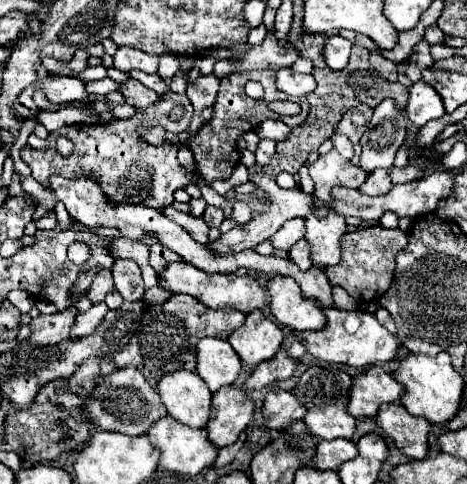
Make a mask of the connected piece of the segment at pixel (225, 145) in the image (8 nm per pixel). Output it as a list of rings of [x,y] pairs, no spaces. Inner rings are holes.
[[[258,69],[258,71],[248,71],[248,73],[230,73],[228,77],[220,79],[220,91],[214,103],[214,121],[208,121],[202,125],[202,129],[194,135],[194,139],[186,141],[194,153],[196,159],[196,171],[202,175],[206,183],[214,179],[228,179],[240,159],[236,139],[250,129],[256,129],[264,119],[272,115],[270,103],[272,101],[288,101],[290,95],[282,93],[276,87],[276,71],[274,69]],[[246,81],[258,81],[264,87],[264,97],[262,99],[252,99],[244,93]]]

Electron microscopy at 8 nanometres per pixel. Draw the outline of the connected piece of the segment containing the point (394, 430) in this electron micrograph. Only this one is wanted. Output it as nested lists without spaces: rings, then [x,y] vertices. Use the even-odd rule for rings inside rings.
[[[390,403],[382,405],[376,421],[394,439],[396,447],[404,451],[404,455],[412,459],[424,459],[428,455],[432,423],[424,417],[414,417],[400,403]]]

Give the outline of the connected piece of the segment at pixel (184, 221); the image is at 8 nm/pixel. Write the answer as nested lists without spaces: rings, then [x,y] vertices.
[[[172,205],[162,209],[162,215],[172,219],[172,221],[176,221],[180,227],[184,227],[198,243],[208,243],[208,229],[210,227],[202,219],[196,219],[196,217],[188,215],[188,213],[182,213],[182,211],[174,209]]]

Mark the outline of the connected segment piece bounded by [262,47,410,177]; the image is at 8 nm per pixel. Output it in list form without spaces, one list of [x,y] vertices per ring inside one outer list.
[[[354,47],[354,57],[350,59],[350,63],[352,63],[352,71],[328,69],[328,77],[316,77],[316,83],[318,83],[316,89],[306,95],[306,99],[310,103],[310,111],[308,111],[306,121],[298,127],[292,127],[292,131],[286,139],[286,145],[280,145],[280,141],[278,141],[276,155],[272,157],[272,161],[266,167],[262,167],[264,175],[276,177],[280,171],[288,171],[294,175],[307,162],[310,153],[317,151],[322,145],[322,131],[334,131],[338,121],[342,119],[342,115],[350,107],[356,107],[358,103],[368,103],[370,107],[376,107],[382,99],[390,97],[396,101],[396,105],[400,109],[406,109],[410,89],[398,81],[396,83],[386,81],[376,69],[372,69],[368,63],[368,51],[364,47]]]

